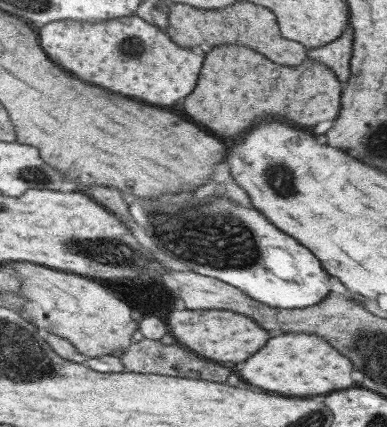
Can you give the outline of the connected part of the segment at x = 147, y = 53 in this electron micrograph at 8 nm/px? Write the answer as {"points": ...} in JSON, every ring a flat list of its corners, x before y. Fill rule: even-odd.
{"points":[[137,16,89,24,75,20,51,22,39,30,39,42,53,62,77,78,159,106,171,106,189,96,197,86,205,60,205,52,199,48,179,48,169,40,167,32]]}

